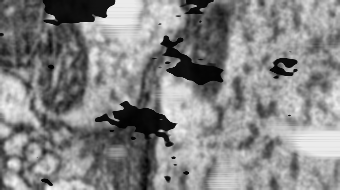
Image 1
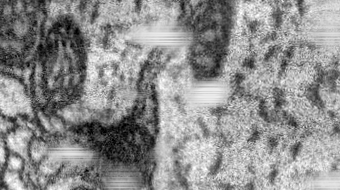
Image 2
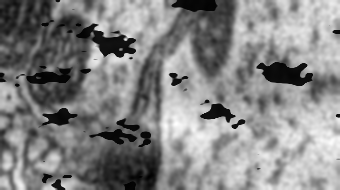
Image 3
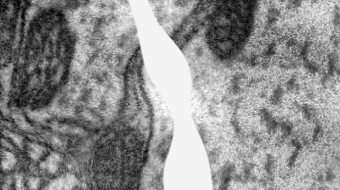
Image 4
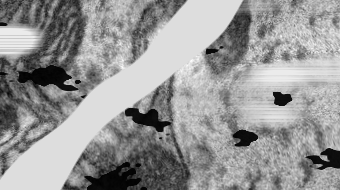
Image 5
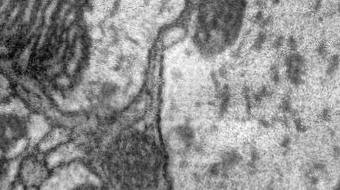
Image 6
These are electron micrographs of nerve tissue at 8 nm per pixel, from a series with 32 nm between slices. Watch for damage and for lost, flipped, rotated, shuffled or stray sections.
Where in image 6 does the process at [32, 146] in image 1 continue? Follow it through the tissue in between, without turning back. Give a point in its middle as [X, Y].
[58, 135]

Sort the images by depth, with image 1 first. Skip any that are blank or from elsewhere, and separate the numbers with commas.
1, 2, 3, 4, 5, 6

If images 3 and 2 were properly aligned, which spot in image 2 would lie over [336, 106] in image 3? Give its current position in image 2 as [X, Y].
[338, 100]

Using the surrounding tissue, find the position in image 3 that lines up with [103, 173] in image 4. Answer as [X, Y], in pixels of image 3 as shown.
[118, 173]

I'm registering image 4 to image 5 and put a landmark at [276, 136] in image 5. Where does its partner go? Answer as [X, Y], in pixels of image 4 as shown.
[275, 121]

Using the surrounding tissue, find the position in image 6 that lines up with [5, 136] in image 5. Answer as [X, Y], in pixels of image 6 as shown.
[16, 148]

